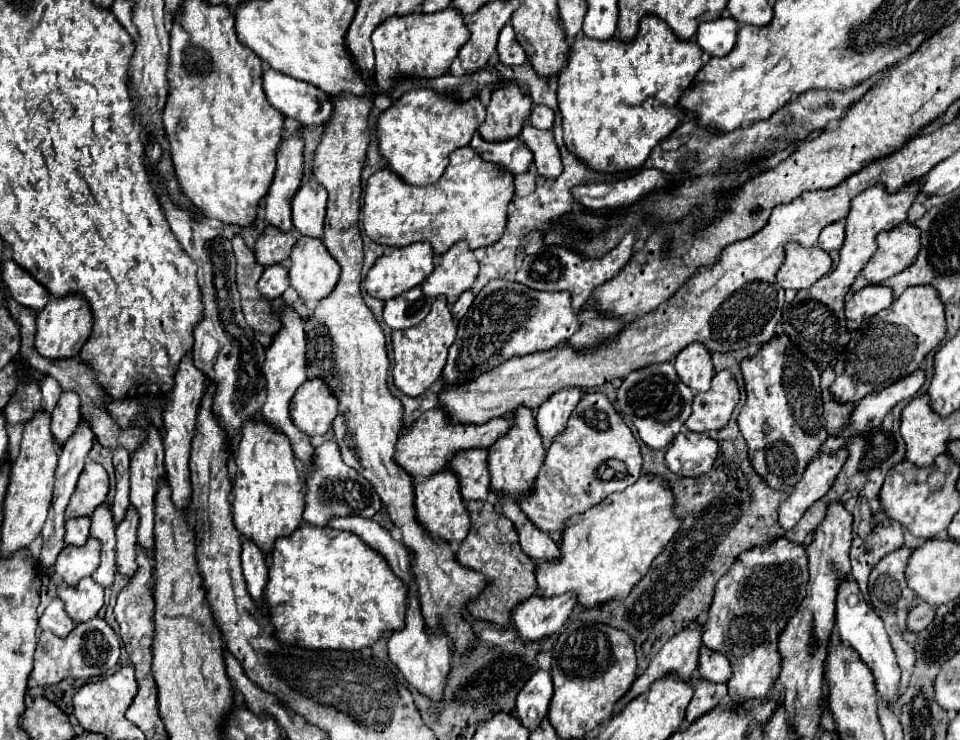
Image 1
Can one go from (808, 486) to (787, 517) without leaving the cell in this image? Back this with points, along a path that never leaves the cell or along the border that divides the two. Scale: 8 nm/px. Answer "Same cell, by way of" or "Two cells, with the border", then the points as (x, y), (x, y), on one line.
Same cell, by way of (797, 501)

